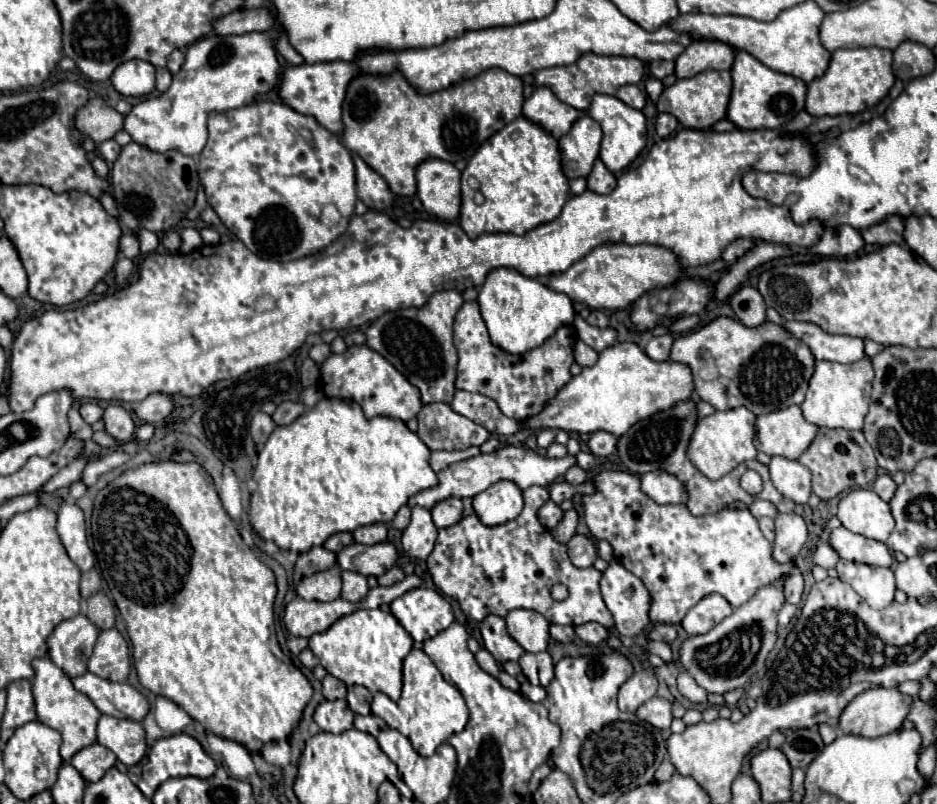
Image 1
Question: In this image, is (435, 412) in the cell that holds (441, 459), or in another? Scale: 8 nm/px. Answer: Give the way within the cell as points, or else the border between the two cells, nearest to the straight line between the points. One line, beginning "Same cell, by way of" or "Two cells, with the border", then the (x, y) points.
Two cells, with the border (432, 450), (465, 450), (469, 447), (474, 446), (479, 448)

